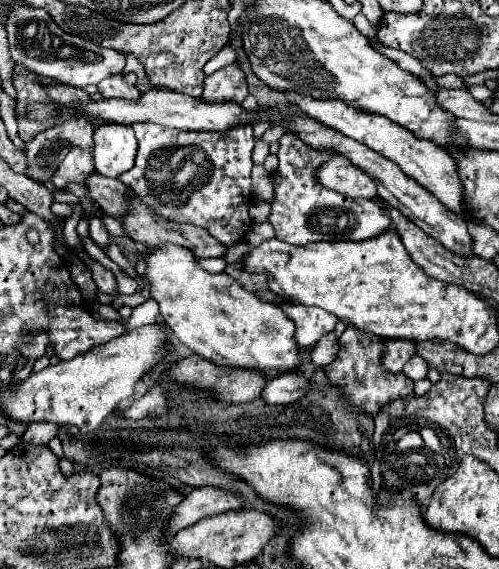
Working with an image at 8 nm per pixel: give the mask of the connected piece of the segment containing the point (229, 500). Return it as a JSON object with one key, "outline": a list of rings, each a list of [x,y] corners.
{"outline":[[[200,487],[190,491],[180,505],[174,507],[172,517],[166,525],[166,541],[174,537],[180,529],[186,529],[194,523],[198,523],[204,517],[212,517],[218,513],[226,513],[230,509],[240,509],[242,499],[236,497],[230,491],[218,489],[218,487]]]}

